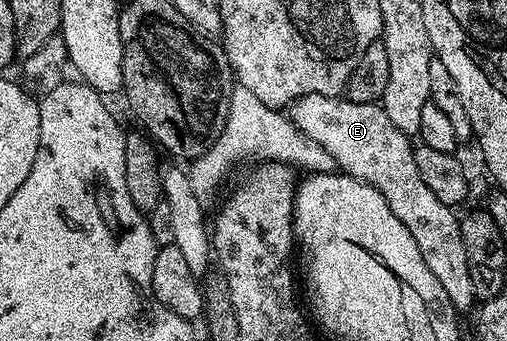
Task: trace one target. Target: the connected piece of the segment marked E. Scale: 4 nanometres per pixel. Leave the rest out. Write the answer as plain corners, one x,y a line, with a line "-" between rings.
306,95
287,106
286,114
302,132
330,151
339,168
349,177
356,177
374,187
390,203
390,211
406,223
406,231
414,235
426,267
434,279
442,283
442,291
457,311
464,311
478,299
474,295
474,282
470,280
470,267
466,263
466,247
462,247
460,217
453,206
444,205
430,187
426,187
418,163
414,163
414,145
409,134
398,131
379,104
354,103
340,97

